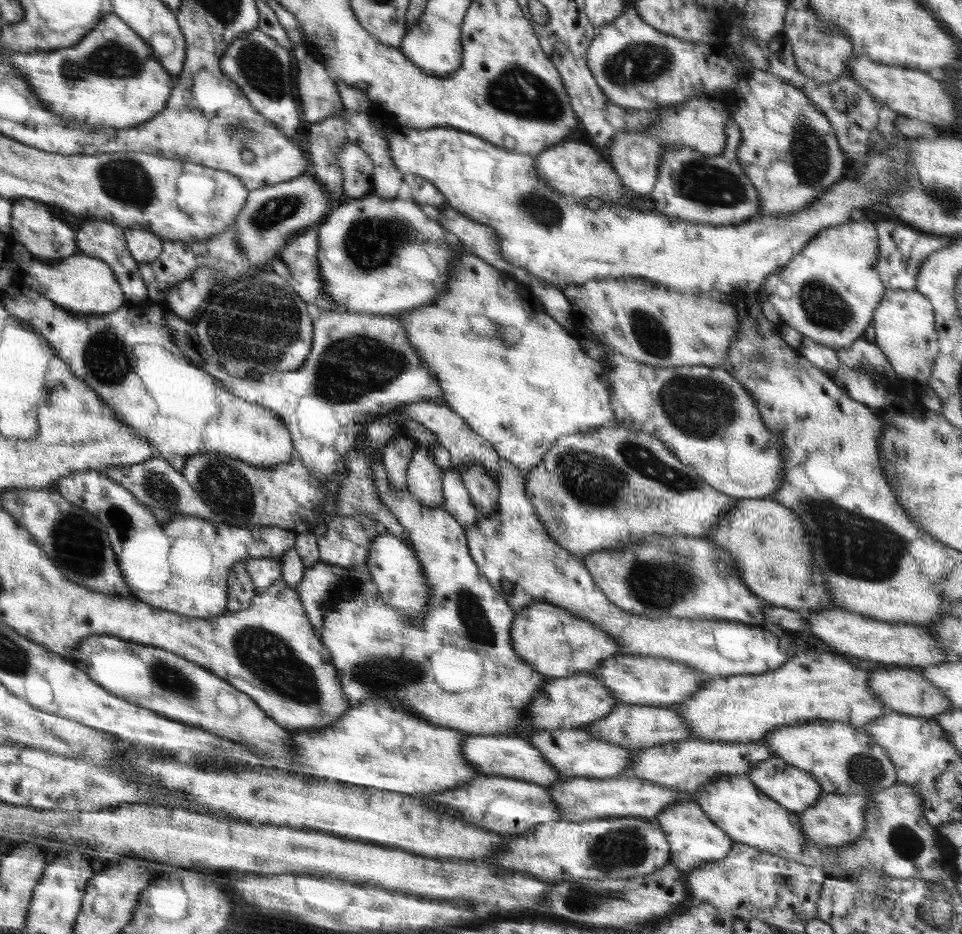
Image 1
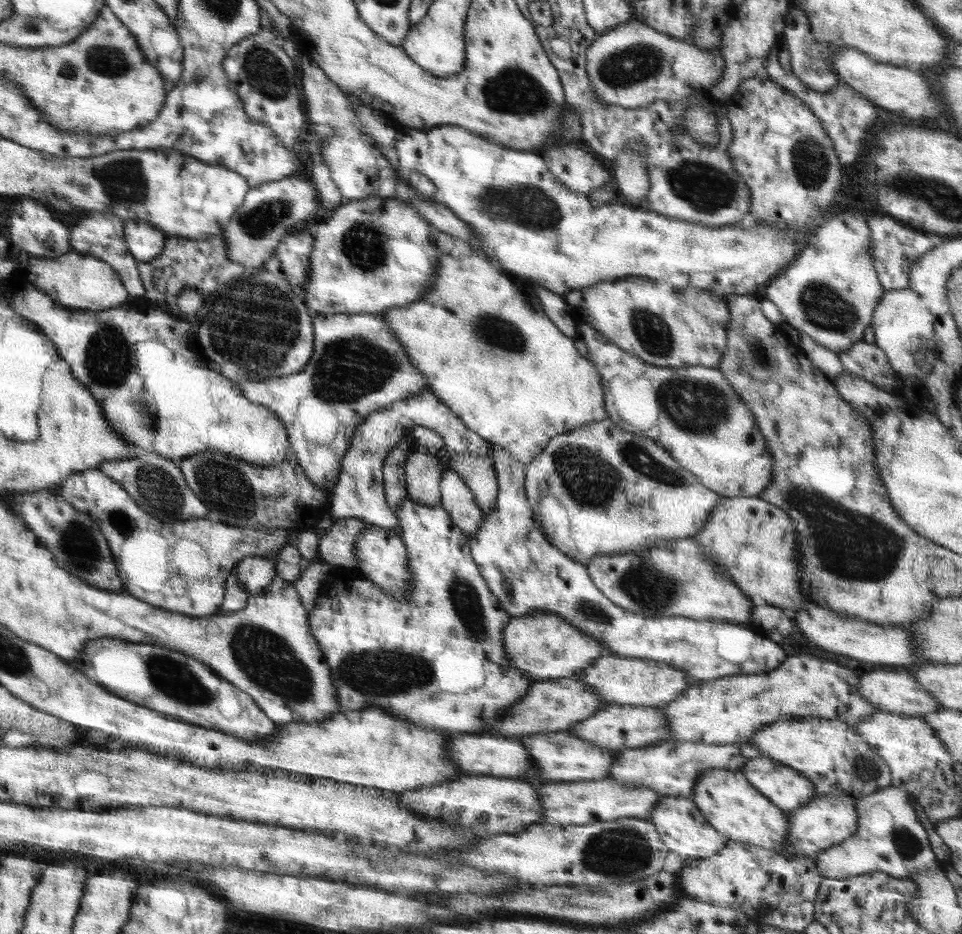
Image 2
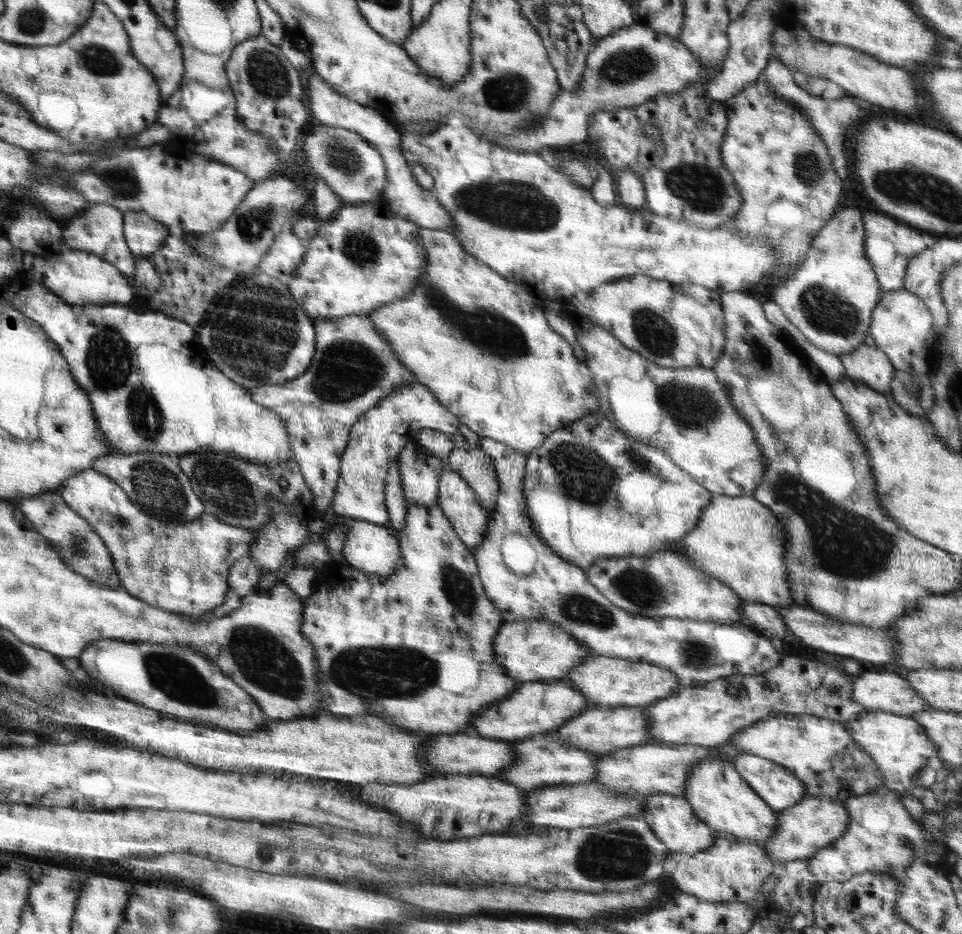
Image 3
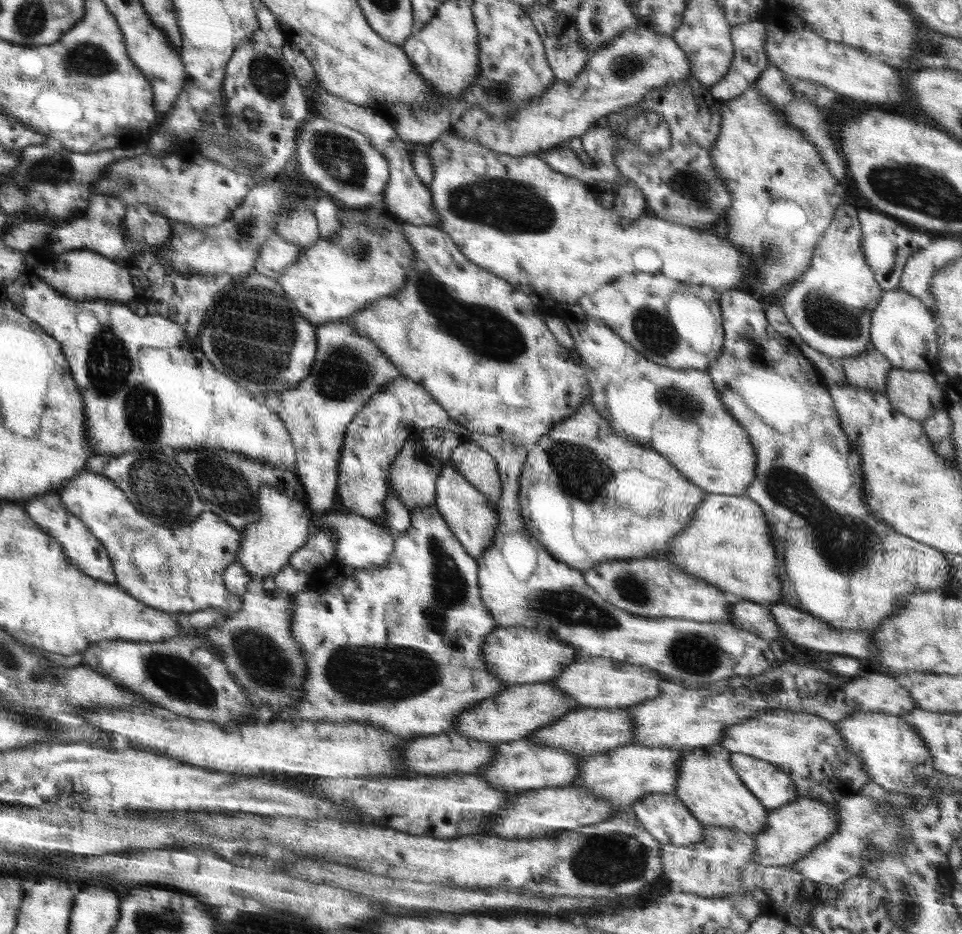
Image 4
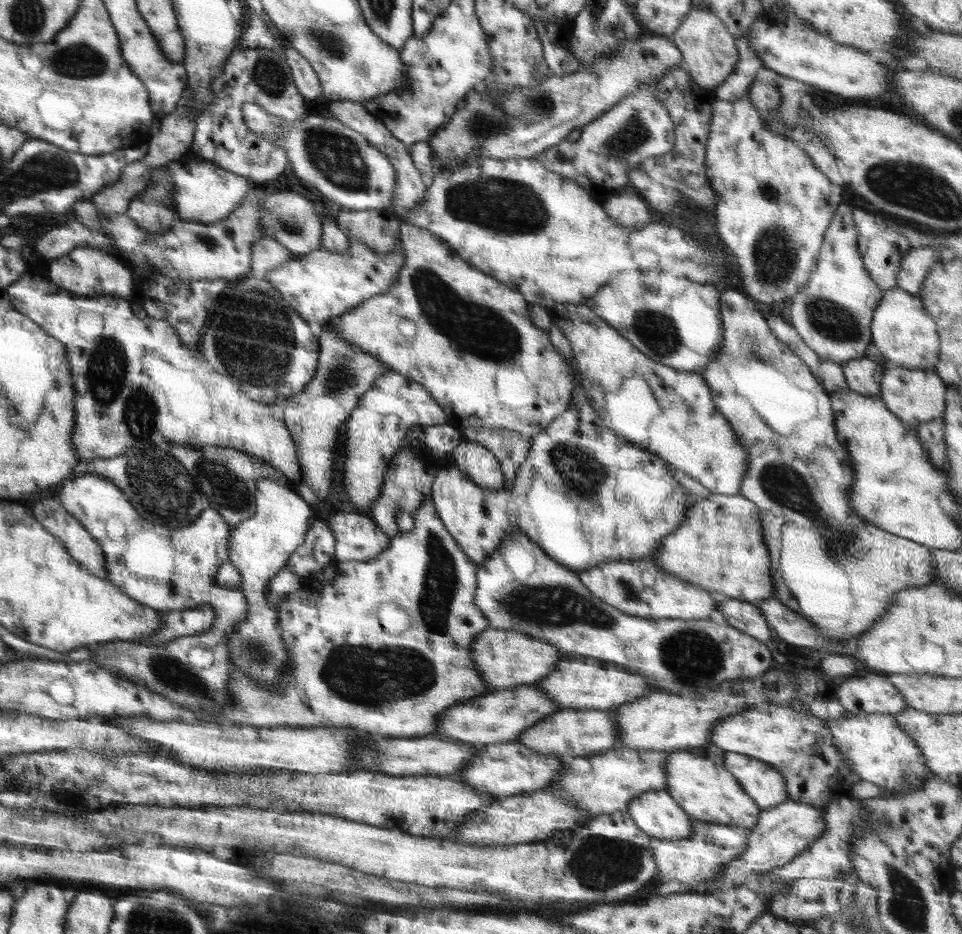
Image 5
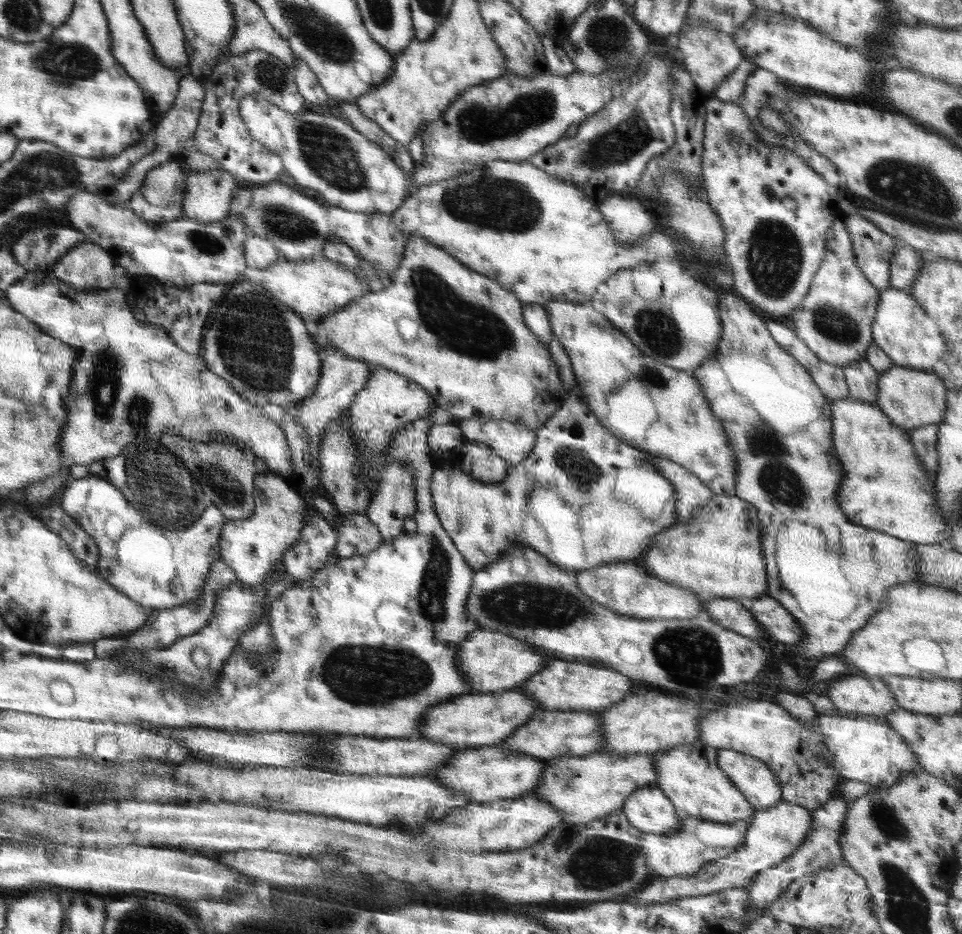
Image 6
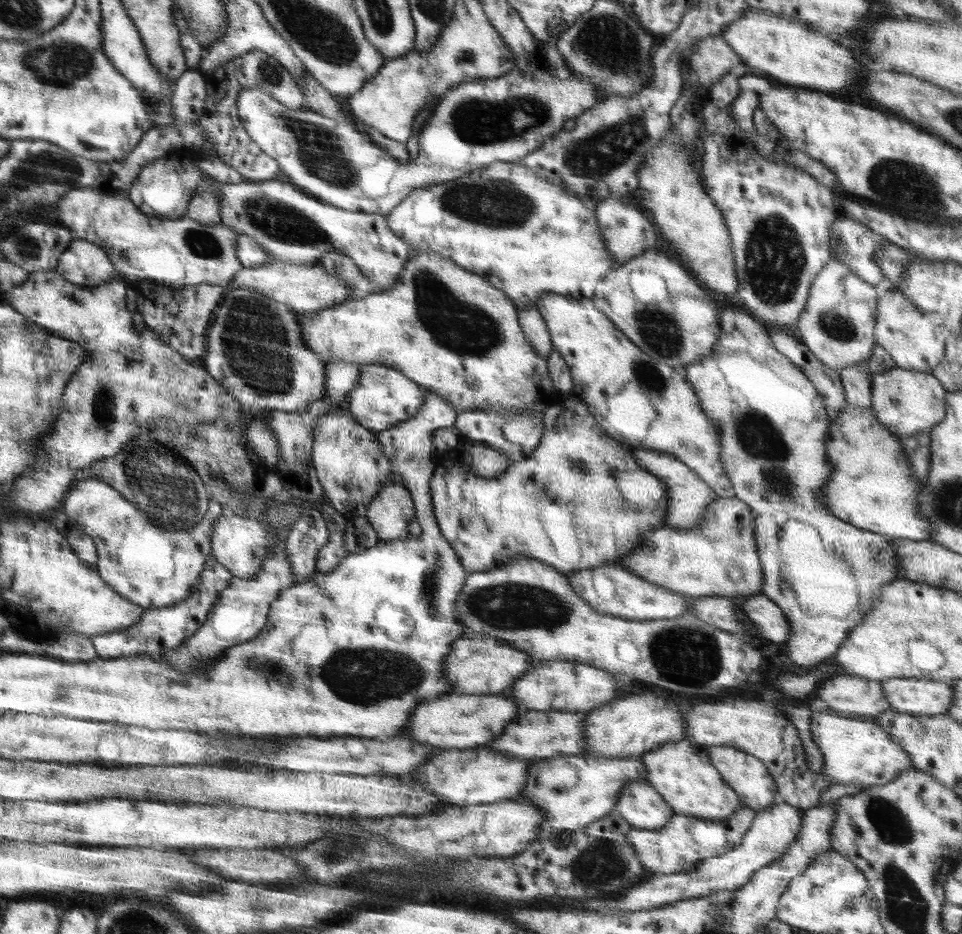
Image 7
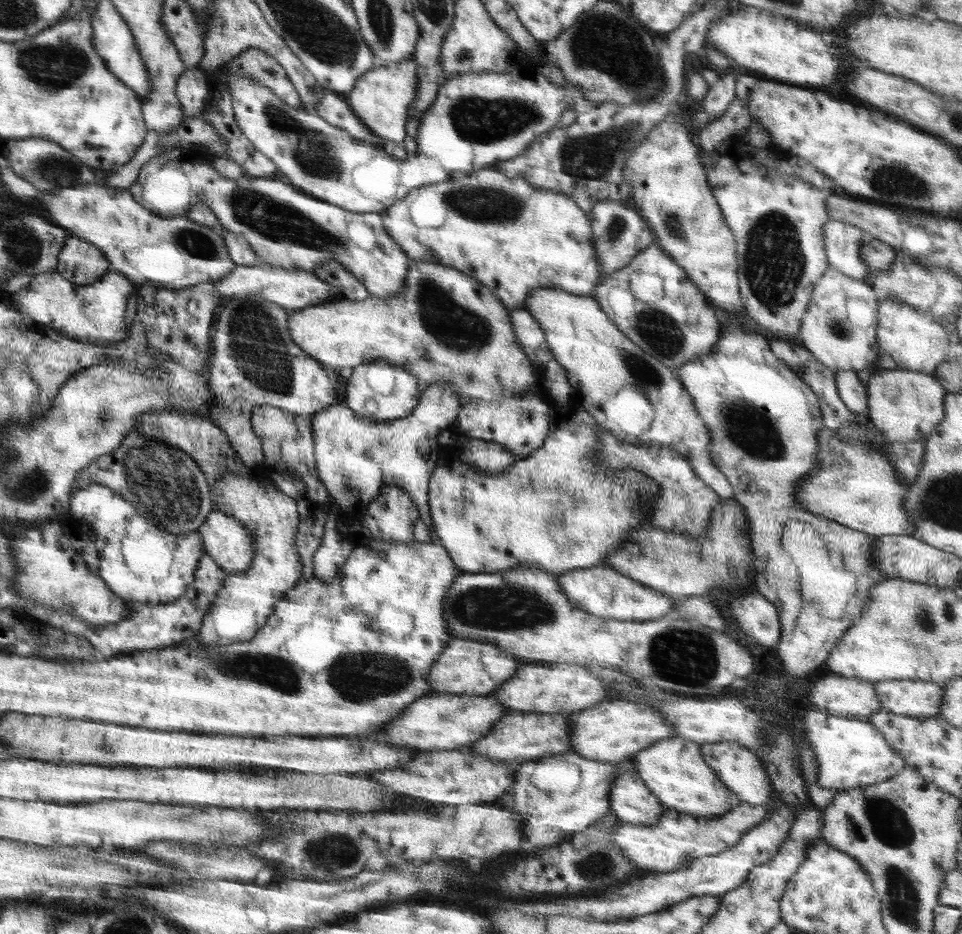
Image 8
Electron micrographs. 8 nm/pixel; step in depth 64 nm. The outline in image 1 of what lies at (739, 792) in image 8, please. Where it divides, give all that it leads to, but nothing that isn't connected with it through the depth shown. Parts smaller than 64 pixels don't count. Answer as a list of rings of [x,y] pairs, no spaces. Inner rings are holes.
[[[778,756],[756,764],[748,778],[764,795],[798,814],[813,808],[824,796],[814,776]]]

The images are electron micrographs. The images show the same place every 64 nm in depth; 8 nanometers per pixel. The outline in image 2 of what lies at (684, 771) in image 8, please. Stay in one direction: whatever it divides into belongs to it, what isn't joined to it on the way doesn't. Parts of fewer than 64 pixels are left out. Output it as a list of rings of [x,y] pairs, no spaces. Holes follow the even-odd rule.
[[[720,768],[702,772],[702,777],[696,781],[693,789],[693,802],[704,819],[728,840],[769,849],[789,859],[797,858],[795,854],[789,854],[785,846],[789,844],[788,812],[770,803],[766,796],[752,787],[742,772],[730,772],[730,770],[720,770]]]

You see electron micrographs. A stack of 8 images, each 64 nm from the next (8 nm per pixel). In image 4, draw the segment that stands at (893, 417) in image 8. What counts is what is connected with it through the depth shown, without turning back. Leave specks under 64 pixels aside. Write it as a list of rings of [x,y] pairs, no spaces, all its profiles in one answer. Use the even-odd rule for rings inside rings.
[[[894,368],[886,380],[884,395],[892,403],[894,410],[919,421],[926,420],[943,406],[943,393],[934,380],[933,372],[922,373]]]

